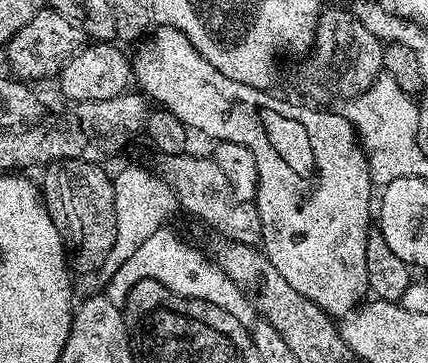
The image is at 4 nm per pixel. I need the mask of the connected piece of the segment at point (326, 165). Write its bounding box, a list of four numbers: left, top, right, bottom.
[132,25,372,317]

